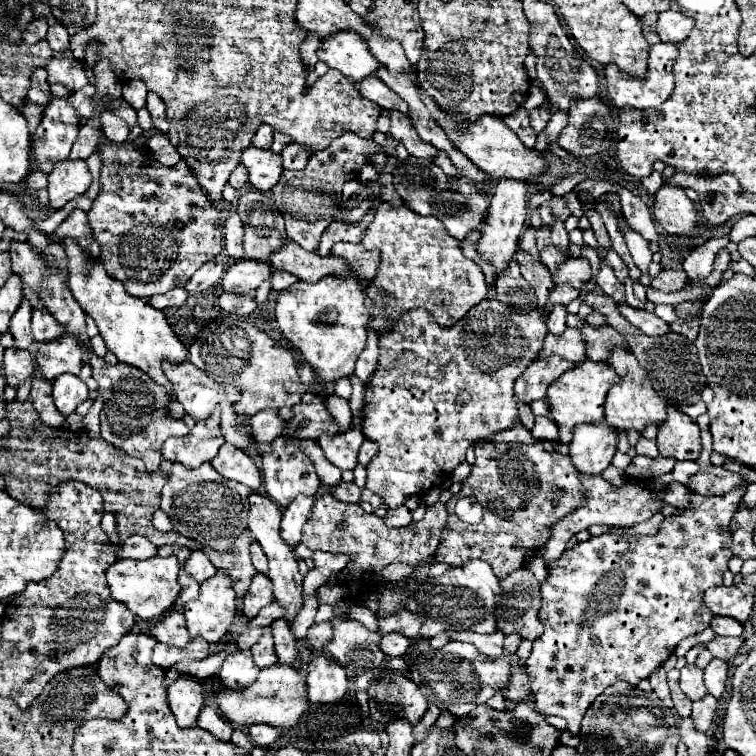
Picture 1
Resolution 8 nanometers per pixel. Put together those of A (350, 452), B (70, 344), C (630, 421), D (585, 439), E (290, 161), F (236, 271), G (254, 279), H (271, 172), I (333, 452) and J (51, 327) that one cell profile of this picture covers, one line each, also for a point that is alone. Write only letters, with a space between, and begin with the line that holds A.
A I
B
C
D
E
F G
H
J

